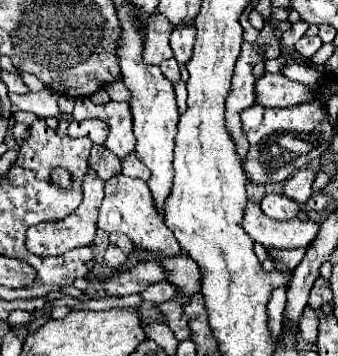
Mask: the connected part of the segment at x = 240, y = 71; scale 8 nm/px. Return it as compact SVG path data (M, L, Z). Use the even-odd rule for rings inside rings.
M250 42L242 44L242 54L238 56L236 68L234 68L234 76L232 76L232 86L226 98L226 128L236 144L236 152L240 158L240 164L244 164L246 154L250 150L250 144L246 140L246 134L242 132L242 120L240 120L240 112L254 106L256 104L256 96L254 96L254 76L252 76L252 68L256 62L264 60L264 52Z

